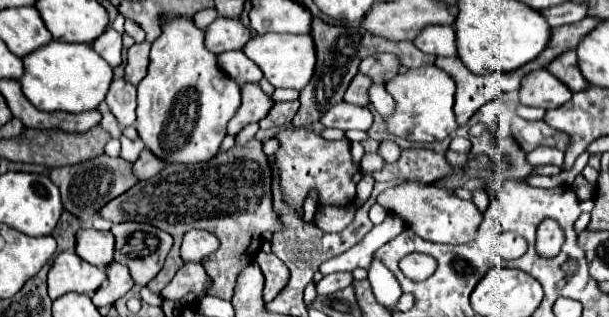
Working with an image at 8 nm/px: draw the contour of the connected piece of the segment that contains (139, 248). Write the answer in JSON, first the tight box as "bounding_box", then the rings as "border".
{"bounding_box":[111,223,173,285],"border":[[[117,223],[111,227],[115,237],[115,261],[129,267],[129,273],[137,285],[147,285],[163,267],[163,259],[167,257],[173,241],[171,235],[163,233],[161,229],[147,225],[147,223]]]}

